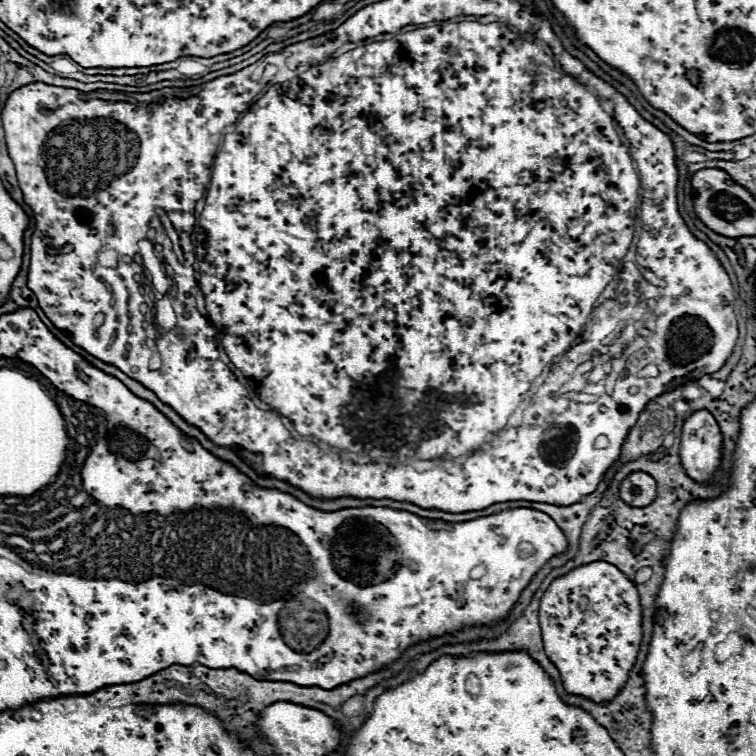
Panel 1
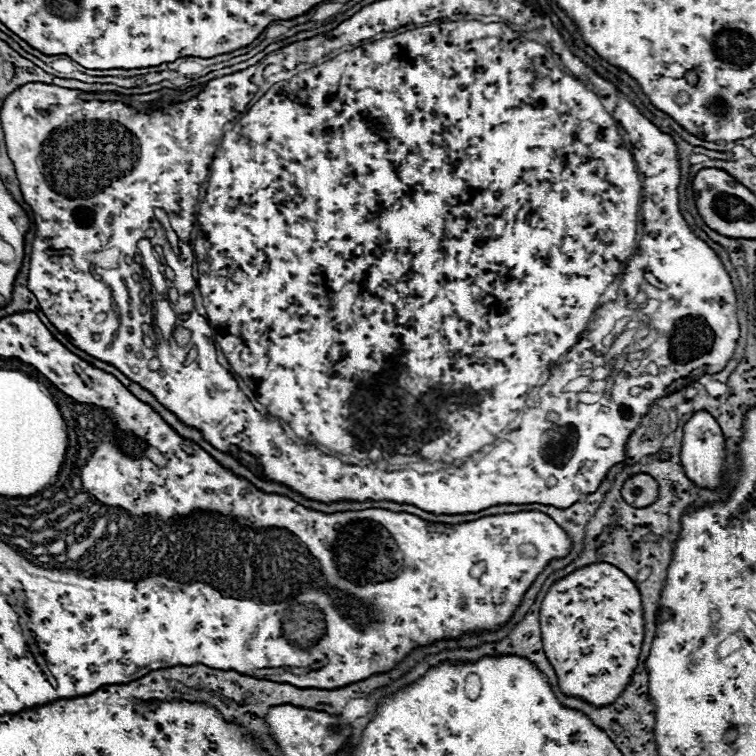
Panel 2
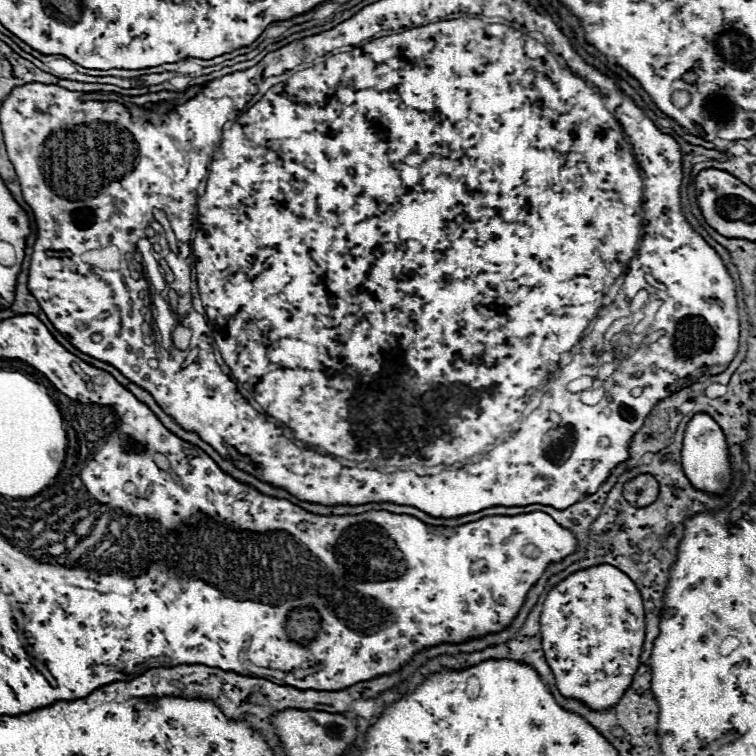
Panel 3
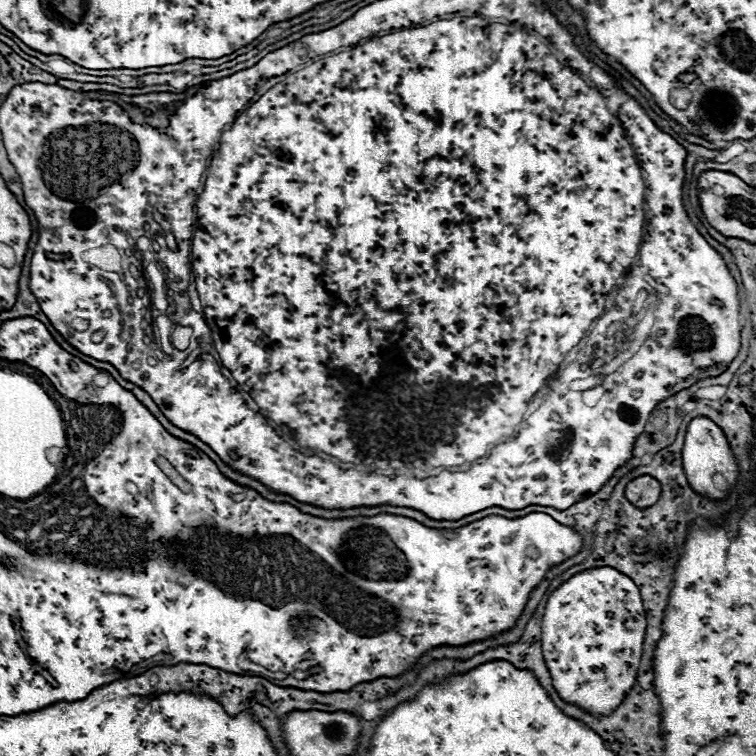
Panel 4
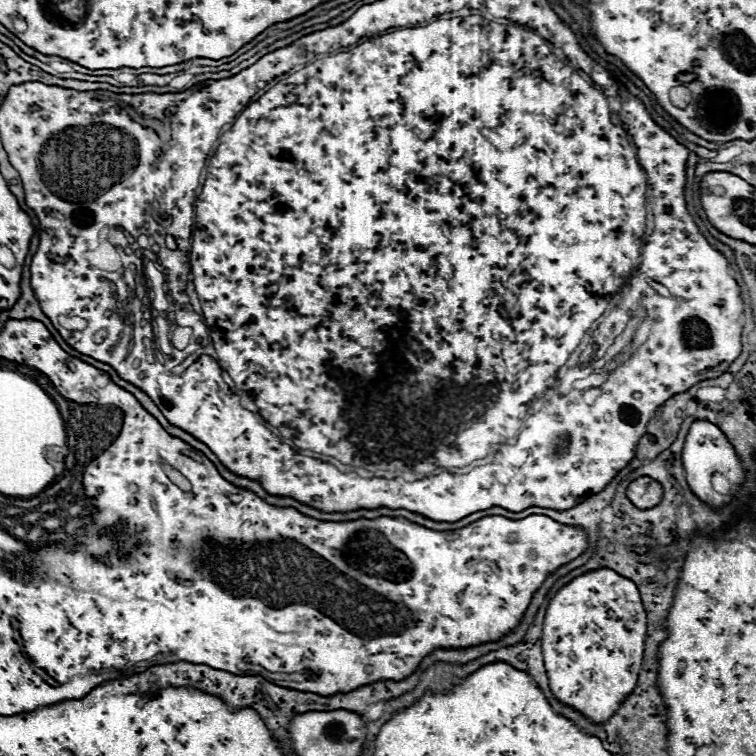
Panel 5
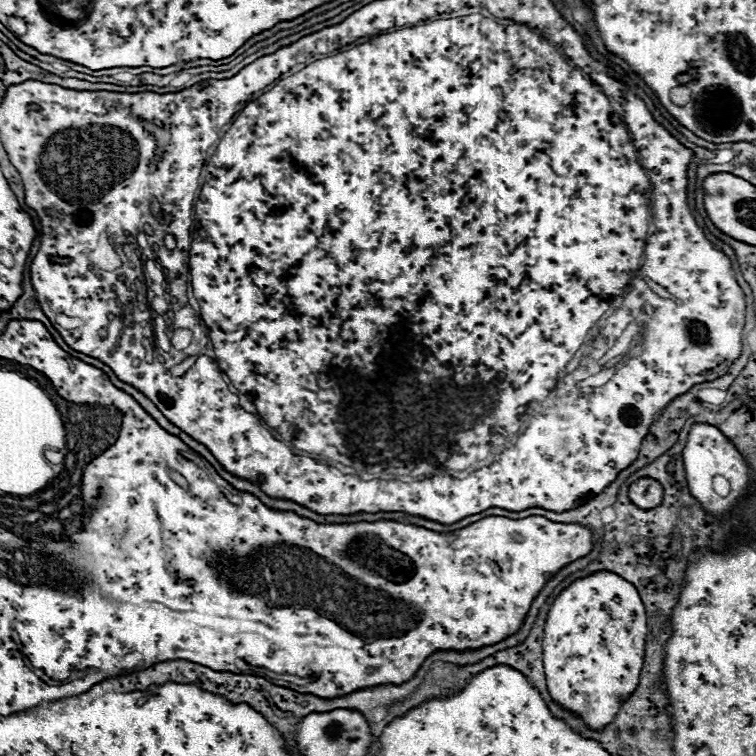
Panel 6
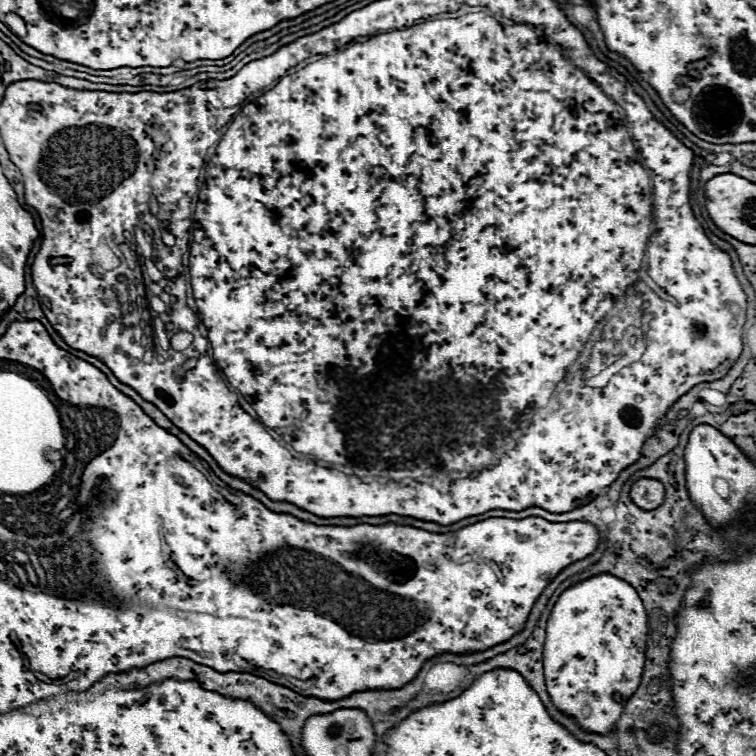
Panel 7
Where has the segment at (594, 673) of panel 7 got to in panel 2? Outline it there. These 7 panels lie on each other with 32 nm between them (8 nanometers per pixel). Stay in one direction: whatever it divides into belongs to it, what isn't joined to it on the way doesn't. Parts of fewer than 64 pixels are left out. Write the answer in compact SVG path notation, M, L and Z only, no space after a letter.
M598 562L578 568L568 576L556 580L542 600L540 626L544 652L558 674L558 684L564 694L584 698L594 706L612 704L622 694L630 680L630 672L634 672L638 664L638 654L644 640L640 592L624 572L612 564Z

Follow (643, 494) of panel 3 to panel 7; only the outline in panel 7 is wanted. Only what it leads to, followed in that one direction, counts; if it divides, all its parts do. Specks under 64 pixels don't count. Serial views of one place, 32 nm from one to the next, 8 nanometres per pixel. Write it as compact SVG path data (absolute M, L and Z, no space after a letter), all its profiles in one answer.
M642 478L642 480L638 480L638 482L632 484L630 498L642 510L658 508L662 504L662 500L664 500L664 486L658 480Z

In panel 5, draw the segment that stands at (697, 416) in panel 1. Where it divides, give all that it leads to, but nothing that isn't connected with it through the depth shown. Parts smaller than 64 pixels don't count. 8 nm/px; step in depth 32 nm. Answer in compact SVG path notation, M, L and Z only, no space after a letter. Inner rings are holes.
M694 420L690 424L690 430L688 430L688 436L686 436L686 444L684 444L684 450L682 450L682 462L684 462L684 470L686 470L686 480L692 488L692 492L708 502L710 506L718 508L718 506L724 506L726 502L730 502L732 494L740 488L740 484L744 482L744 470L740 466L740 460L732 448L732 444L726 440L724 432L708 422L708 420ZM716 472L720 472L730 483L730 493L723 495L717 492L712 483L712 479Z

